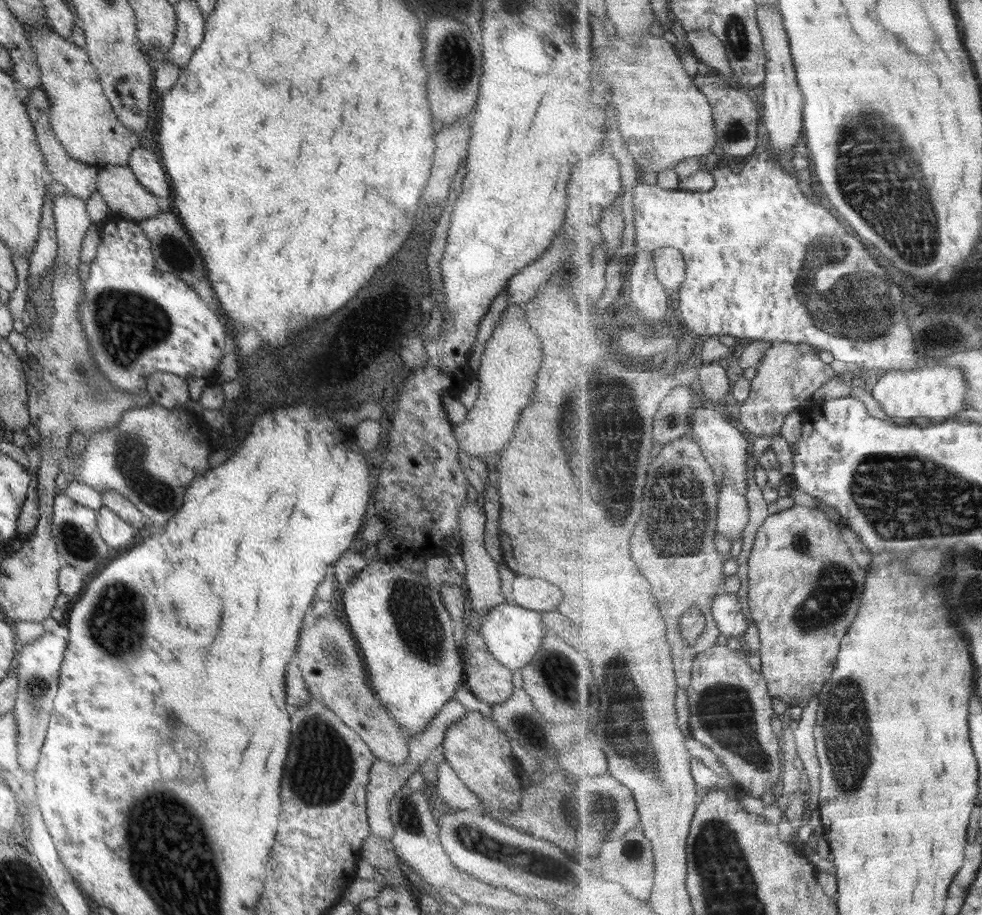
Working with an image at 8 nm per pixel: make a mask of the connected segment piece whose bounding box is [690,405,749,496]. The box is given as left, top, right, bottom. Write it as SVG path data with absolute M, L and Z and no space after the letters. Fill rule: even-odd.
M697 405L691 418L691 435L701 445L705 458L715 469L721 479L733 479L736 489L746 496L748 493L748 460L749 442L735 425L729 422L728 416L723 416L717 410L702 408Z

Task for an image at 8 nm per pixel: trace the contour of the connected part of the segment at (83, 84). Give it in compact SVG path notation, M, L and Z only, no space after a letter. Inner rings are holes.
M44 22L40 28L23 28L36 56L41 90L49 102L49 128L65 154L75 162L99 169L105 166L127 166L129 154L139 146L138 136L129 133L113 115L85 50L69 44L44 26Z

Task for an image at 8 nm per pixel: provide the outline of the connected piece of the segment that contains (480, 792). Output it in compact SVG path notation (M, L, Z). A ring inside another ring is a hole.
M465 712L459 720L456 720L446 728L444 739L439 746L442 747L442 755L452 766L457 778L477 796L478 805L485 807L481 814L502 822L509 811L518 809L518 800L524 788L520 785L514 773L515 768L518 766L517 761L512 755L508 738L488 716L483 716L477 712Z

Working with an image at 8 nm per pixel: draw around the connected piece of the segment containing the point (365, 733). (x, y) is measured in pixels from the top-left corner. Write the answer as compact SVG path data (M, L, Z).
M334 615L315 620L313 627L305 628L298 635L294 656L310 696L358 734L377 760L400 767L409 758L409 740L404 737L389 713L375 700L356 641Z

